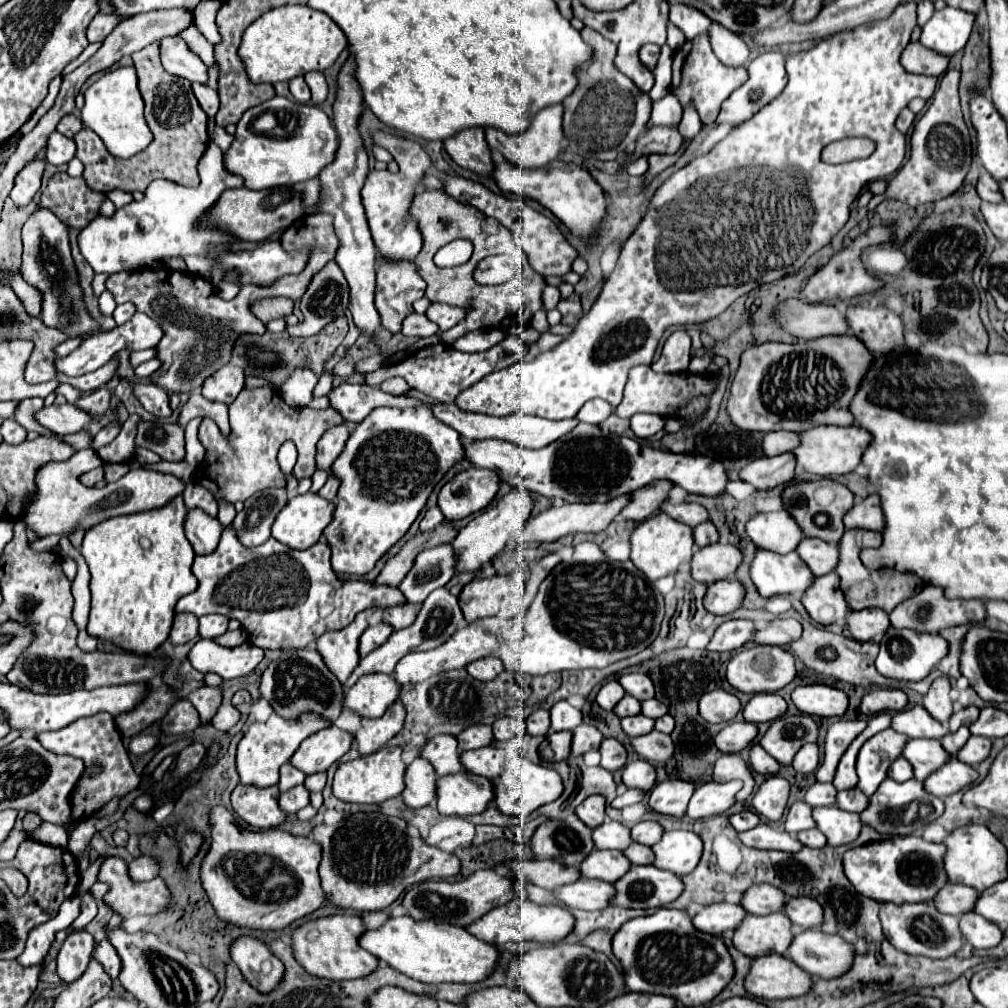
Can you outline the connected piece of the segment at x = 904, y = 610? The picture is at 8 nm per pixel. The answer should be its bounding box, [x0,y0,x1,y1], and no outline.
[890,585,986,633]

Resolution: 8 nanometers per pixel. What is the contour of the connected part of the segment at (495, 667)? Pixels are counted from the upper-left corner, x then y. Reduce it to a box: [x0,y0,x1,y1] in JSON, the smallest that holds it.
[466,657,504,681]

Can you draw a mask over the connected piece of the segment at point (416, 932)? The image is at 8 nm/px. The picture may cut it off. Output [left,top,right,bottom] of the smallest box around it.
[358,915,498,983]

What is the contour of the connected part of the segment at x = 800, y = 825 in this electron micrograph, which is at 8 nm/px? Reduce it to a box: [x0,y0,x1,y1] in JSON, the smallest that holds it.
[784,801,816,833]

